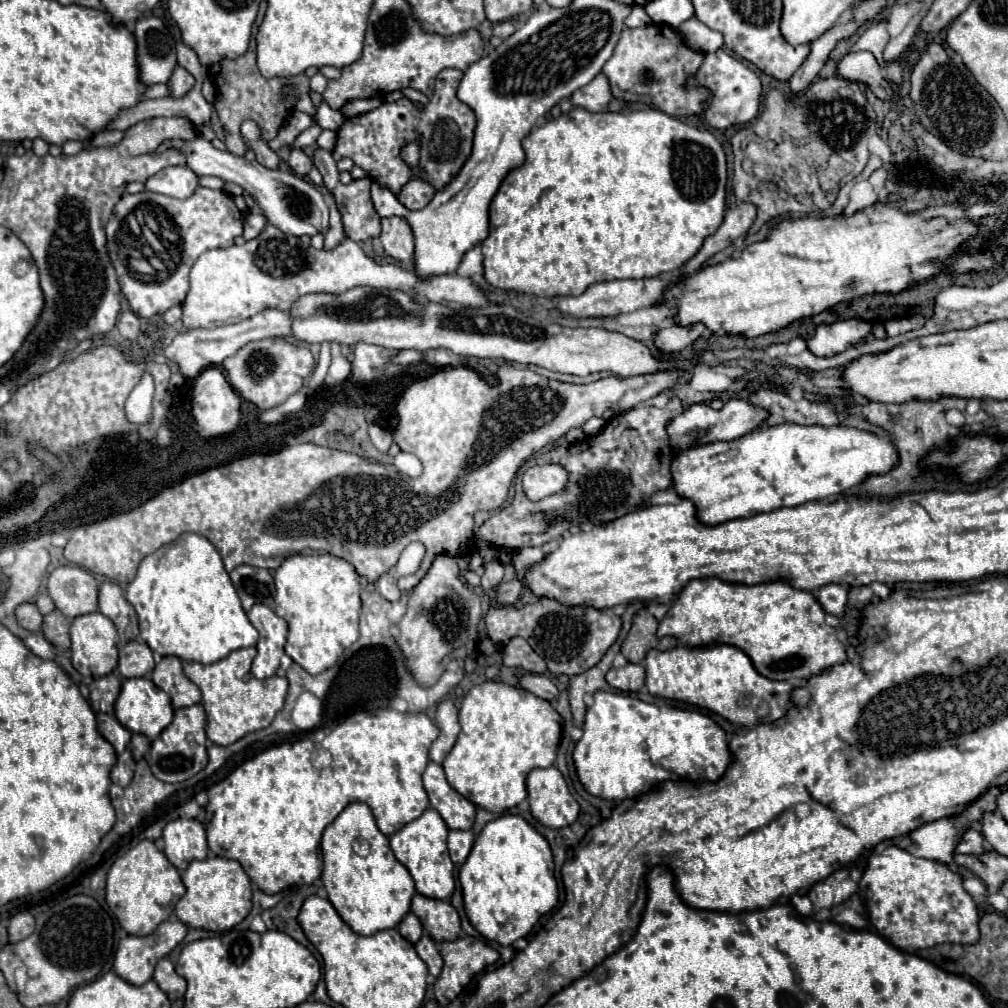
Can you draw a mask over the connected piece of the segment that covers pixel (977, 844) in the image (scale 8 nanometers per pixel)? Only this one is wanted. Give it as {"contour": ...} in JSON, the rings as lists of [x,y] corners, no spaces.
{"contour":[[[974,828],[966,830],[966,834],[962,836],[960,844],[956,846],[958,854],[984,854],[988,850],[988,846],[984,844],[984,836],[980,832],[976,832]]]}

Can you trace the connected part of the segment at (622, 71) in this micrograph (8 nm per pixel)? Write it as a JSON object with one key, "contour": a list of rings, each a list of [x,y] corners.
{"contour":[[[650,24],[644,28],[624,28],[612,58],[604,64],[602,72],[610,82],[614,98],[648,106],[654,104],[658,110],[670,116],[694,118],[702,114],[708,98],[712,96],[710,90],[704,86],[686,84],[686,80],[698,72],[702,60],[704,54],[690,50],[678,30],[672,30],[664,24]]]}

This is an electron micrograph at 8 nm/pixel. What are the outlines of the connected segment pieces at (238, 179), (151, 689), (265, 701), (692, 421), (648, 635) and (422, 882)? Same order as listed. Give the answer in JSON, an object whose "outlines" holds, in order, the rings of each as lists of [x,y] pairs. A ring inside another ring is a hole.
{"outlines":[[[[198,136],[196,140],[190,142],[164,142],[160,146],[160,150],[168,148],[168,146],[176,146],[180,150],[186,152],[188,156],[188,166],[198,174],[198,176],[218,176],[226,182],[234,182],[240,184],[262,208],[262,214],[266,216],[268,222],[272,222],[274,226],[278,226],[284,234],[292,234],[292,236],[314,236],[318,232],[326,232],[328,230],[328,206],[324,202],[324,196],[320,190],[316,190],[316,186],[296,174],[292,174],[290,170],[268,170],[266,166],[262,166],[260,162],[250,162],[244,156],[234,156],[226,150],[218,150],[210,144],[210,140]]],[[[150,678],[124,680],[116,700],[116,718],[124,728],[154,740],[172,722],[172,714],[170,696]]],[[[240,648],[214,664],[184,662],[184,674],[202,692],[202,706],[208,716],[206,734],[218,746],[234,744],[248,732],[266,728],[274,720],[276,712],[282,710],[284,706],[284,698],[288,692],[286,678],[280,678],[280,676],[272,676],[266,680],[258,680],[252,676],[246,678],[254,656],[256,656],[256,648]]],[[[732,398],[724,404],[722,410],[712,410],[706,404],[690,406],[684,414],[676,416],[668,424],[668,434],[670,434],[672,446],[678,450],[684,450],[684,448],[692,446],[696,440],[698,440],[698,444],[708,444],[708,442],[718,442],[718,440],[736,440],[736,438],[760,428],[766,420],[768,420],[768,412],[764,408],[752,404],[750,400]]],[[[642,608],[636,614],[632,630],[628,632],[622,644],[622,654],[626,656],[628,662],[644,662],[646,652],[652,648],[670,650],[678,646],[678,640],[672,636],[656,638],[656,628],[658,628],[658,620],[646,608]]],[[[428,808],[420,818],[408,822],[402,826],[398,832],[390,836],[390,846],[394,856],[408,868],[416,882],[416,890],[428,898],[438,898],[446,900],[454,892],[454,864],[448,854],[446,838],[448,838],[448,826],[442,820],[442,816],[434,810]]]]}

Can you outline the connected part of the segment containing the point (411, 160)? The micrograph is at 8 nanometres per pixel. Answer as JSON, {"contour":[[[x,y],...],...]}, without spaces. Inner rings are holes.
{"contour":[[[412,140],[408,144],[404,144],[400,148],[400,158],[412,168],[412,170],[418,170],[418,162],[420,162],[420,142],[418,140]]]}

